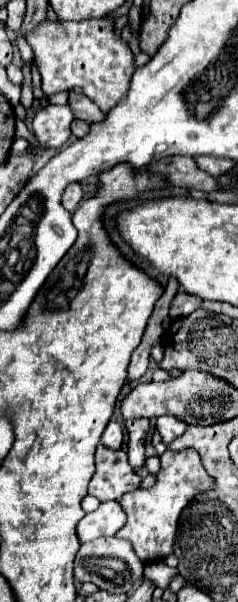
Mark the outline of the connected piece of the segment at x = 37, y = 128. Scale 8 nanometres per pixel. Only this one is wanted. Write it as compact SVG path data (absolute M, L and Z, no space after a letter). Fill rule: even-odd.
M50 104L38 110L38 114L32 120L32 130L42 146L62 148L62 144L66 144L66 140L70 138L72 120L74 120L74 112L70 104L62 104L62 106Z

